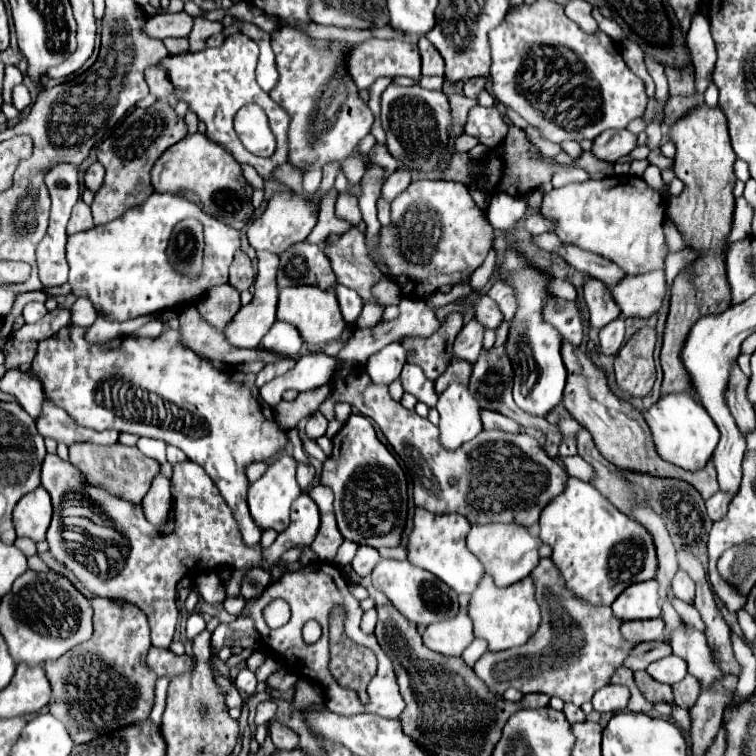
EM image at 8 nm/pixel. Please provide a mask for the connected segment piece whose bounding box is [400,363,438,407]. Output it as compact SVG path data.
M406 363L400 375L400 381L404 385L406 393L412 393L418 401L426 403L428 407L434 407L438 401L438 393L434 391L434 383L424 377L422 369L418 369L418 365L410 365Z

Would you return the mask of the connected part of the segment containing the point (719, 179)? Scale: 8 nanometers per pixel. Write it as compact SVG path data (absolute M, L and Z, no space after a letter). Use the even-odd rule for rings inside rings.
M706 103L690 109L684 117L680 117L668 133L670 141L676 145L674 171L680 181L684 181L686 189L682 195L672 197L668 201L668 217L678 225L684 239L690 247L702 251L702 257L680 273L672 285L670 293L670 313L664 331L664 345L660 353L662 371L670 373L670 383L682 385L682 391L692 391L686 369L680 363L680 349L692 325L704 315L716 315L724 312L731 305L730 287L726 281L724 267L724 239L730 233L732 211L734 211L734 161L736 153L732 151L726 115L722 109L708 107Z

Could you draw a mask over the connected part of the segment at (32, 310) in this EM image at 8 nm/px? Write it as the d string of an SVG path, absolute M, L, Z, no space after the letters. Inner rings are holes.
M28 303L28 305L24 307L24 321L26 321L26 323L36 323L36 321L40 321L46 313L48 313L48 309L46 309L44 303Z

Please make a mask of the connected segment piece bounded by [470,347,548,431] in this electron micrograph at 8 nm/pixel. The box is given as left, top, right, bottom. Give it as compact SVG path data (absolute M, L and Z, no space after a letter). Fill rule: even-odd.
M494 347L490 351L484 351L478 361L474 363L472 375L470 375L470 391L474 393L474 397L478 399L482 409L492 409L498 411L514 421L518 421L522 427L536 427L542 429L548 425L546 419L534 419L534 417L526 417L526 413L522 409L518 409L518 405L512 399L512 385L514 385L514 367L510 365L510 357L506 357L506 349L504 347Z

